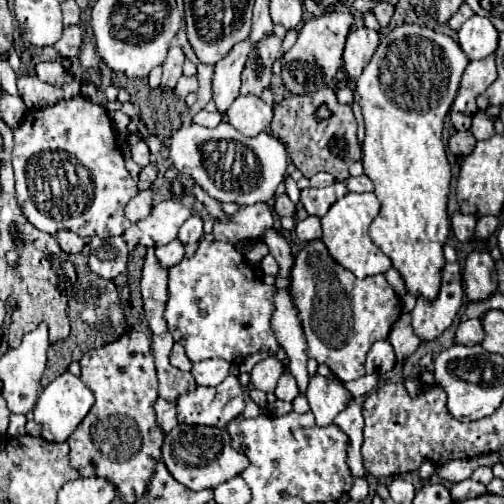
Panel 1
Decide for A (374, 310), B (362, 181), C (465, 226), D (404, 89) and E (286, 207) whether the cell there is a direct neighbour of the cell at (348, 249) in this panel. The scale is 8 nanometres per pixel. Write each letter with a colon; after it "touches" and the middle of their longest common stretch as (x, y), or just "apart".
A: touches (343, 266)
B: touches (361, 192)
C: apart
D: touches (369, 234)
E: apart

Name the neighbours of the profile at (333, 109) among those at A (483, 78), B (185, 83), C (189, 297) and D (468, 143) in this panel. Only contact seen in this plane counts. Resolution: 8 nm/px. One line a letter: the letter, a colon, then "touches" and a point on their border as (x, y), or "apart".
A: apart
B: apart
C: apart
D: apart

